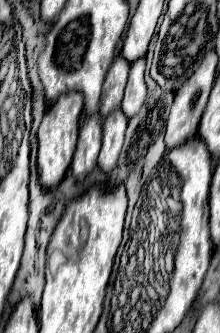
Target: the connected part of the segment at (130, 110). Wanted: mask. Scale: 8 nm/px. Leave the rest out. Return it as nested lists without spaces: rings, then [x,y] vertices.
[[[140,58],[132,64],[130,68],[130,76],[128,76],[128,86],[124,92],[124,100],[122,100],[122,110],[128,118],[136,116],[138,110],[142,108],[144,100],[146,100],[146,82],[144,82],[144,68],[146,68],[146,60]]]

